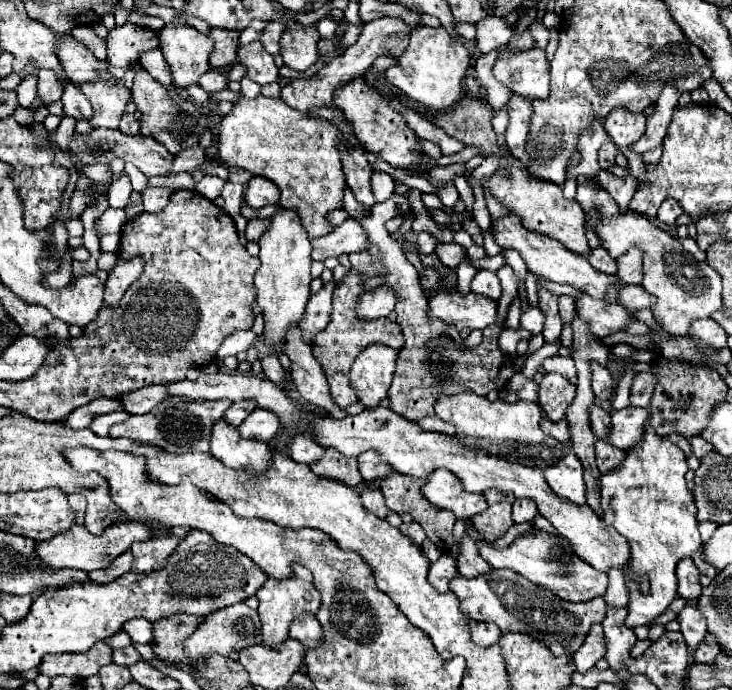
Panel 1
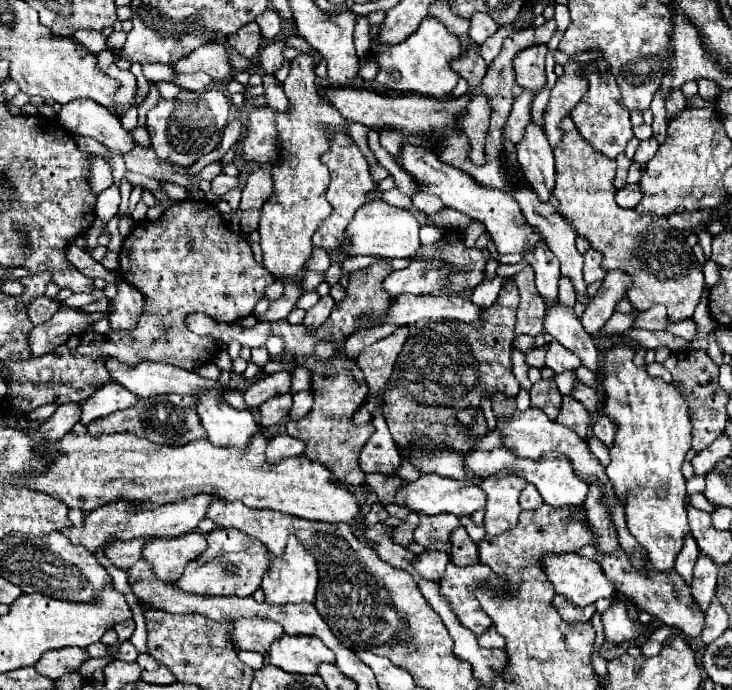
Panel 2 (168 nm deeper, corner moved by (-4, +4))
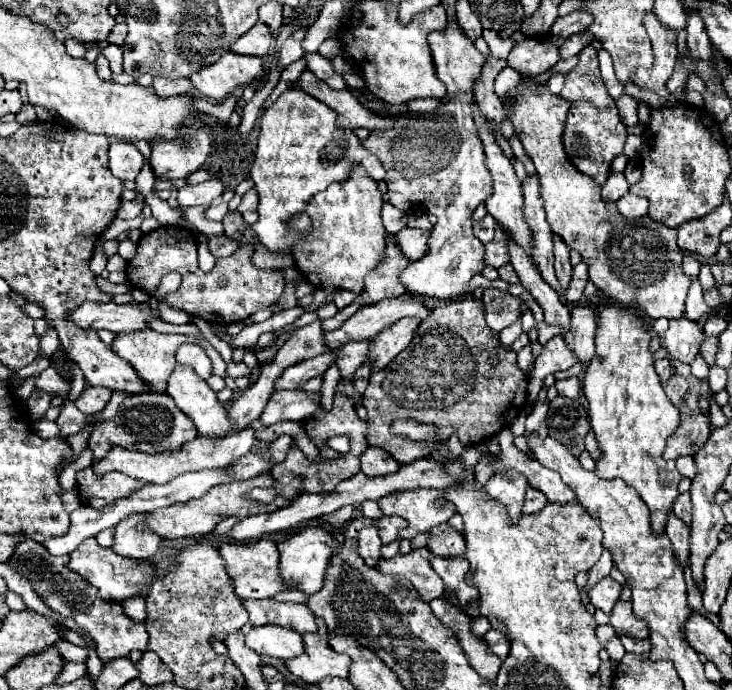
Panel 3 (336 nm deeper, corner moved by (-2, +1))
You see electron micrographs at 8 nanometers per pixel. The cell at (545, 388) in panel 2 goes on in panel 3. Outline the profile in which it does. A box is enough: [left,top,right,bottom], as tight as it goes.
[527,402,547,438]

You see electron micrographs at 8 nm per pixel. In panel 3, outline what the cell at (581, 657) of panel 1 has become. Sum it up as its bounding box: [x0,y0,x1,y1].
[609,600,649,640]

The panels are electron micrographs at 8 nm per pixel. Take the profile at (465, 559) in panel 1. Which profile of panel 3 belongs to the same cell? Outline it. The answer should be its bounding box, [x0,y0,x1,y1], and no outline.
[427,524,465,558]

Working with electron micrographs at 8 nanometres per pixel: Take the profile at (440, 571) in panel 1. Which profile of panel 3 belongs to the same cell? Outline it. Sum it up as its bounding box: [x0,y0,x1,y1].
[377,548,443,602]

